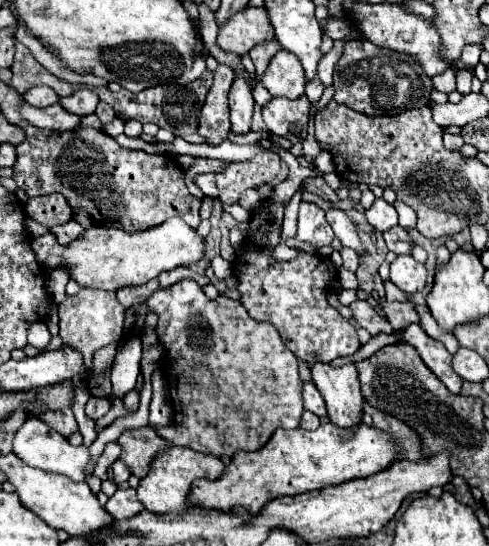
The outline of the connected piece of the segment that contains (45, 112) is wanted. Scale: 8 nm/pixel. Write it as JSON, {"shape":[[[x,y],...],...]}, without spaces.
{"shape":[[[24,102],[20,108],[20,114],[34,126],[54,130],[54,132],[66,132],[80,126],[80,116],[66,112],[58,102],[48,108],[34,108]]]}

